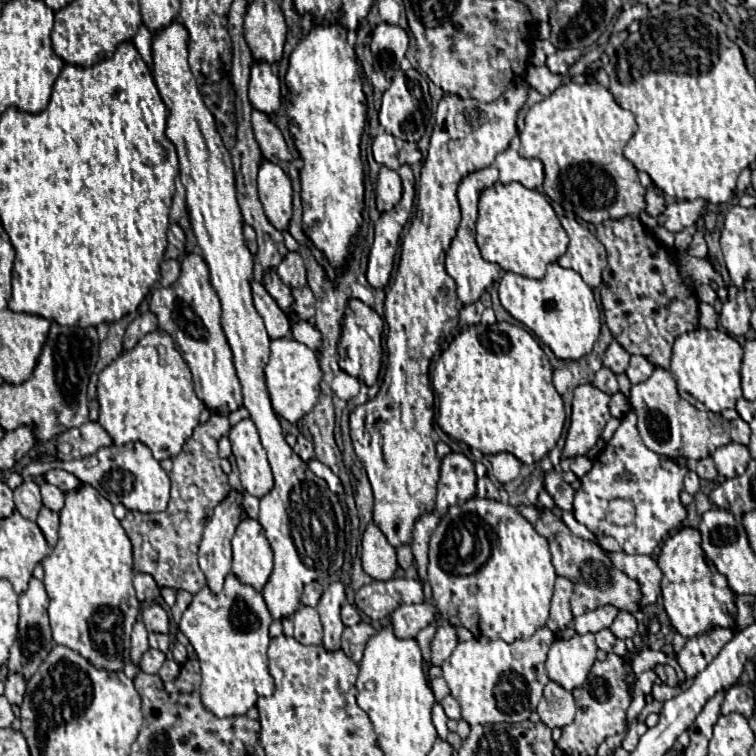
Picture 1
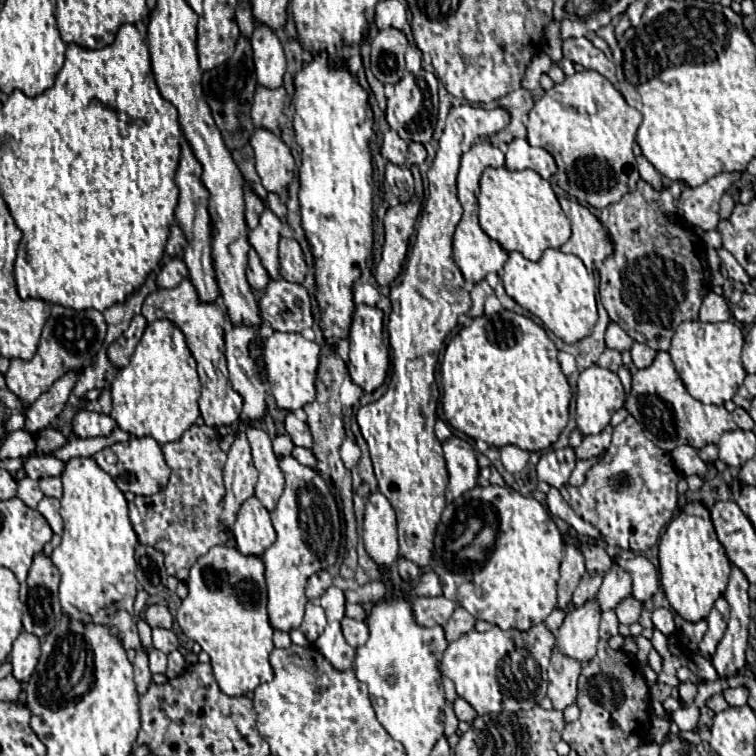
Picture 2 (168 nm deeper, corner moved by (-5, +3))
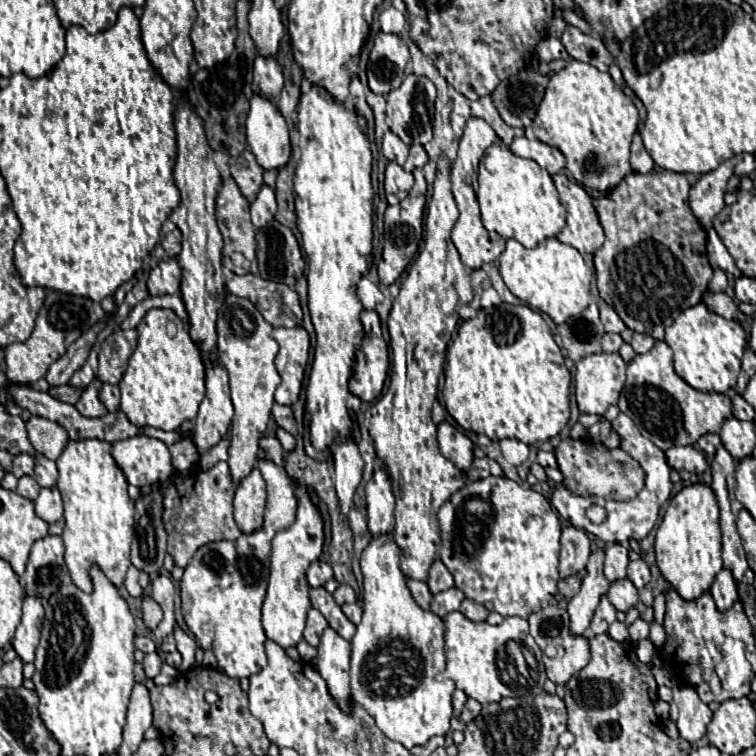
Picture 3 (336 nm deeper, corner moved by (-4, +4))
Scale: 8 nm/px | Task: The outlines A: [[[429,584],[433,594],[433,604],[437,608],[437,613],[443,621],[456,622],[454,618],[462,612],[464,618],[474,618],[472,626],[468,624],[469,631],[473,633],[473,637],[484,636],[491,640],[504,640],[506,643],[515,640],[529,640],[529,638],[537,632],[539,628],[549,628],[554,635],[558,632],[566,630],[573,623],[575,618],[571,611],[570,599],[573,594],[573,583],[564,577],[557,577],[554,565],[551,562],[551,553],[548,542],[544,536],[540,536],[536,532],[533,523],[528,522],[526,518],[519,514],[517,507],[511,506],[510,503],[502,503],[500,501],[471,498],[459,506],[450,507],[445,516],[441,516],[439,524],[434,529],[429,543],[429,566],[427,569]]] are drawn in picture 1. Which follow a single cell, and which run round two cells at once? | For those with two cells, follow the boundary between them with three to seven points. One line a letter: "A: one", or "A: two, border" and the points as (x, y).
A: two, border (557, 577), (554, 580), (545, 626)

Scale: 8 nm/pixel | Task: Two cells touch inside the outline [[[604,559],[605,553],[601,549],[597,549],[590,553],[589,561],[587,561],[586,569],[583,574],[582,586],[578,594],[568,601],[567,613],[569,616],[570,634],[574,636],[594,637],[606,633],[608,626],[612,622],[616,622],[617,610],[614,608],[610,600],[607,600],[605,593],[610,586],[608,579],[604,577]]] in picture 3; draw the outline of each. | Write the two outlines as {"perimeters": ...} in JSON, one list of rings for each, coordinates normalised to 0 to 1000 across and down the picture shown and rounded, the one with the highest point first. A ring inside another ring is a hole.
{"perimeters":[[[[795,726],[780,731],[770,775],[765,786],[751,795],[753,832],[754,839],[759,841],[776,841],[776,833],[780,832],[792,795],[807,775],[804,766],[799,763],[799,739],[800,731]]],[[[798,787],[792,795],[791,804],[788,804],[788,810],[786,810],[786,816],[783,816],[780,832],[776,833],[776,841],[786,843],[786,840],[802,837],[804,828],[810,823],[815,823],[815,810],[816,807],[807,798],[807,794],[803,794],[802,787]]]]}

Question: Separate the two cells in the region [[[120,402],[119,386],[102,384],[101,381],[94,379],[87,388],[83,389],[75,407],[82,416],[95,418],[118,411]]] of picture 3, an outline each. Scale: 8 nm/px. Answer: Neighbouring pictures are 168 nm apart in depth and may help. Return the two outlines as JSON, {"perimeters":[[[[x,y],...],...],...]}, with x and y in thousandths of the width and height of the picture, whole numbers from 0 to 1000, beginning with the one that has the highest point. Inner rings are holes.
{"perimeters":[[[[124,501],[115,513],[110,515],[108,524],[104,524],[104,529],[99,534],[101,542],[103,542],[108,550],[126,553],[144,548],[140,537],[131,529],[134,512],[134,504]]],[[[146,507],[135,508],[131,517],[131,529],[140,537],[144,546],[156,544],[160,532],[157,511]]]]}

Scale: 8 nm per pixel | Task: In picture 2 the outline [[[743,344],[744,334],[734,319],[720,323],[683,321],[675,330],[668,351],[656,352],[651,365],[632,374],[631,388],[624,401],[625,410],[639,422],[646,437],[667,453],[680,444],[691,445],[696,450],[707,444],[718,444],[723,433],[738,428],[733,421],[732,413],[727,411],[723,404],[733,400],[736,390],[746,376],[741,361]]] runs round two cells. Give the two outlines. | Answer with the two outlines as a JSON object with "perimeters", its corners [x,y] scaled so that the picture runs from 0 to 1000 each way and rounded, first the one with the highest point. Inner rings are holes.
{"perimeters":[[[[971,422],[952,427],[914,423],[903,425],[893,437],[884,467],[909,519],[918,528],[931,536],[956,537],[960,530],[970,529],[987,497],[980,478],[983,455],[984,442]]],[[[884,464],[868,466],[861,483],[836,495],[835,513],[828,521],[825,540],[845,558],[854,578],[882,599],[899,587],[914,589],[921,595],[935,587],[950,587],[956,573],[976,566],[968,546],[958,537],[931,536],[909,519]]]]}

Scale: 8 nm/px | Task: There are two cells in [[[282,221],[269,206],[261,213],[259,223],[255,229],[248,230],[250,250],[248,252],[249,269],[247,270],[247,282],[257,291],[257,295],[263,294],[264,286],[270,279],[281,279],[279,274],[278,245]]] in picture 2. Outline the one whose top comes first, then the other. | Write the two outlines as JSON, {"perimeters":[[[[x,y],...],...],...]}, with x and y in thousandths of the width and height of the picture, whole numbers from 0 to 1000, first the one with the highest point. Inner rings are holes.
{"perimeters":[[[[356,272],[345,282],[337,303],[328,304],[328,319],[341,335],[348,353],[354,358],[357,369],[372,369],[369,362],[368,324],[373,292]]],[[[331,325],[328,333],[329,356],[327,357],[327,373],[329,378],[340,385],[340,390],[348,389],[349,378],[354,377],[357,366],[354,358],[348,353],[345,343],[336,327]]]]}

